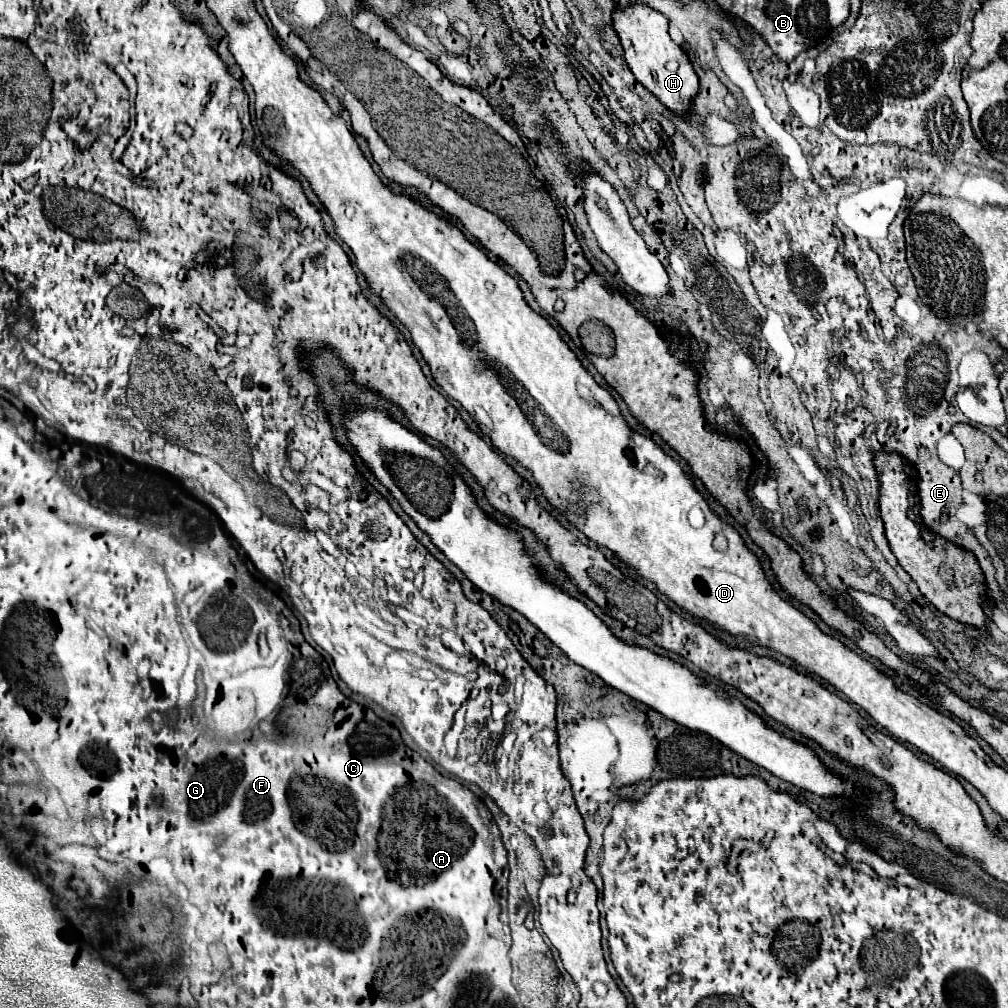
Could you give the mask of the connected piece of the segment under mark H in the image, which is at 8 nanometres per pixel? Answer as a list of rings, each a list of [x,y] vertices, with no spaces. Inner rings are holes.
[[[631,4],[629,8],[615,10],[613,26],[621,38],[625,60],[637,82],[645,90],[649,90],[669,112],[677,116],[687,116],[691,112],[691,102],[699,94],[701,86],[687,54],[669,36],[667,18],[647,6]]]

